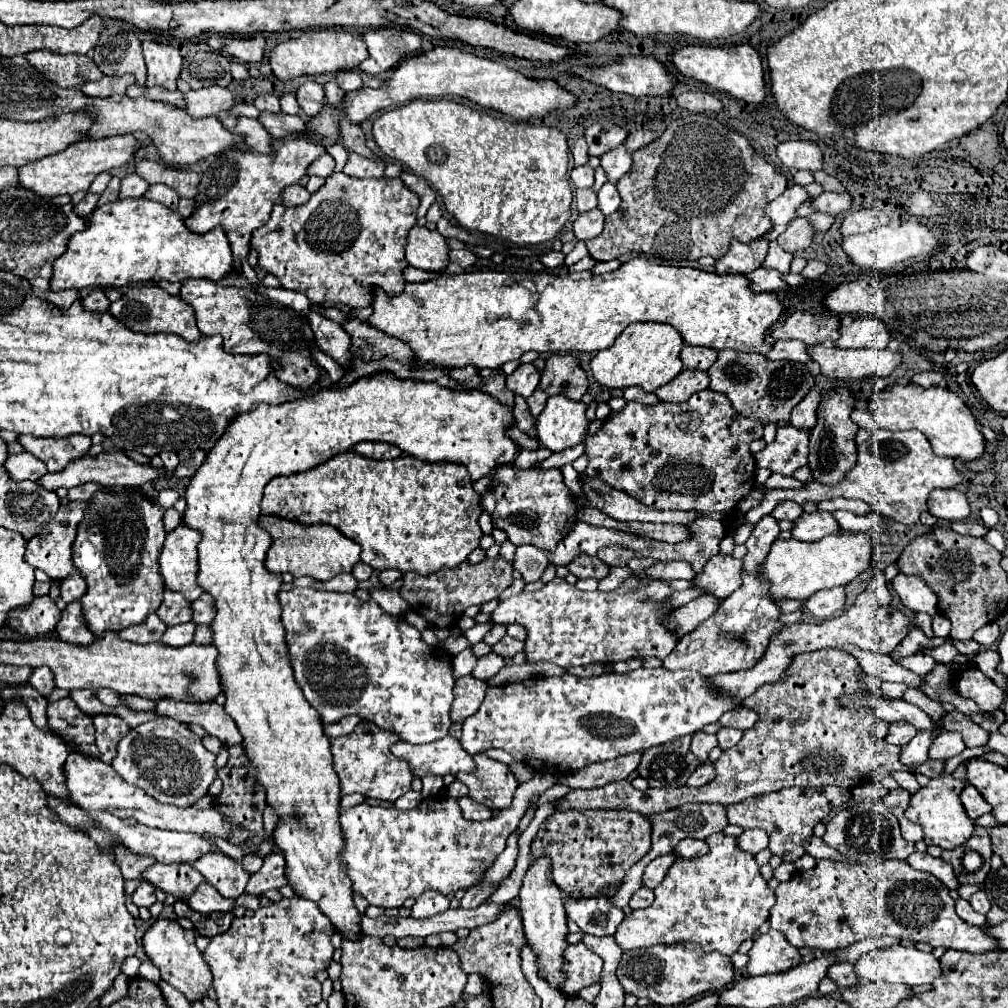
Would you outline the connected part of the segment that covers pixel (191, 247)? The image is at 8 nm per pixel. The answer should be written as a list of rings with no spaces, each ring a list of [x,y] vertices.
[[[145,197],[139,199],[117,199],[115,203],[101,205],[89,217],[89,227],[83,233],[75,233],[69,241],[67,251],[55,261],[55,271],[51,277],[51,289],[85,289],[85,287],[123,287],[127,283],[139,281],[185,281],[191,277],[205,277],[219,281],[233,271],[231,247],[223,227],[215,227],[207,233],[189,231],[185,219],[175,211],[167,209],[157,201]]]

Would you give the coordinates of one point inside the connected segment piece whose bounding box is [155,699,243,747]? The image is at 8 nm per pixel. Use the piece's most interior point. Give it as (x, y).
(212, 717)

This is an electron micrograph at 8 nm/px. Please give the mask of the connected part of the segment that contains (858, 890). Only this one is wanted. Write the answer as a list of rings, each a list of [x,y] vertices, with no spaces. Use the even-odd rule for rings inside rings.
[[[821,859],[813,869],[797,871],[793,879],[781,883],[775,889],[775,897],[777,903],[771,907],[769,925],[785,933],[787,941],[795,947],[831,951],[867,937],[893,935],[967,953],[1001,951],[997,939],[983,927],[973,927],[957,919],[955,901],[939,879],[913,869],[907,861],[847,867],[839,861]]]

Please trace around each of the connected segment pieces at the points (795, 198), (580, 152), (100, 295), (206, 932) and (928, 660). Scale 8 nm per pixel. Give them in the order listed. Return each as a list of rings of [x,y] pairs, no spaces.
[[[791,185],[781,197],[777,197],[775,201],[771,201],[765,209],[765,213],[769,215],[769,219],[773,221],[773,229],[765,235],[769,241],[777,239],[785,227],[797,217],[797,209],[809,201],[809,193],[805,191],[805,187],[801,185]]]
[[[579,137],[579,139],[575,141],[575,147],[573,147],[573,161],[575,161],[575,165],[585,165],[585,163],[589,161],[585,137]]]
[[[95,289],[85,299],[81,299],[81,305],[87,311],[107,311],[109,309],[109,299],[105,297],[105,293],[101,289]]]
[[[177,901],[173,907],[175,907],[177,917],[191,919],[195,931],[199,935],[203,935],[203,937],[221,935],[233,921],[233,913],[209,913],[209,915],[203,915],[203,913],[193,911],[191,907],[187,907],[187,903],[181,903],[181,901]]]
[[[915,653],[911,657],[905,657],[899,661],[899,665],[903,665],[905,669],[917,673],[917,675],[927,675],[935,669],[935,665],[939,665],[931,655],[925,655],[925,653]]]

